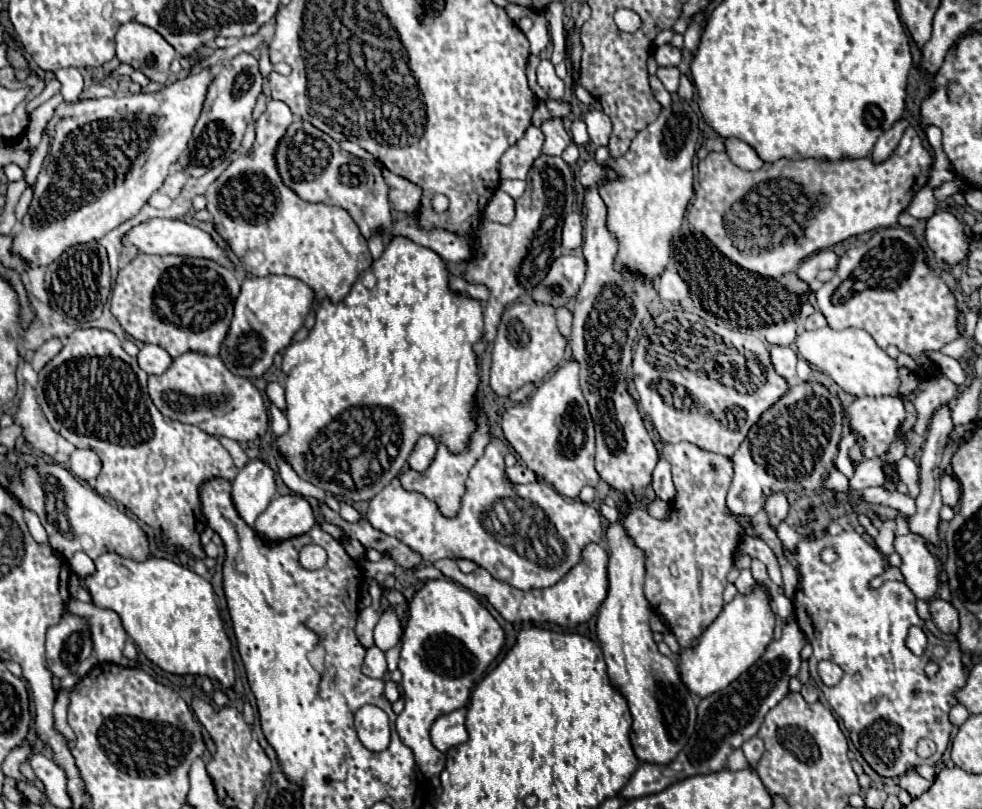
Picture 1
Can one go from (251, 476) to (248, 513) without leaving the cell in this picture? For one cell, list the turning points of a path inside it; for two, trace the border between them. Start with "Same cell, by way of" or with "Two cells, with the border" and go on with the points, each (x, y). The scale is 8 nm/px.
Same cell, by way of (240, 490)

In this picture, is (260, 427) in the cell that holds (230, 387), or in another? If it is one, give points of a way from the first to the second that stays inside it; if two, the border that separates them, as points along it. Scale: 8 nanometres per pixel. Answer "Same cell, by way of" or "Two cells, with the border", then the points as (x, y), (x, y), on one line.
Same cell, by way of (243, 416), (254, 426)

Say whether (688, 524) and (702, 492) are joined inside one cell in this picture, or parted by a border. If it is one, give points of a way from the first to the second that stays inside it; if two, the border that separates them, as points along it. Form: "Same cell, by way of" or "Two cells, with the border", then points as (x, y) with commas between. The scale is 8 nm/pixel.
Same cell, by way of (690, 516)

